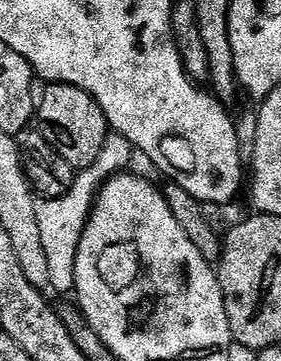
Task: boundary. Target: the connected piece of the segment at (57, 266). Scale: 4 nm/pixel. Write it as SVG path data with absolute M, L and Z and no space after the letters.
M110 131L104 138L99 155L85 170L74 175L72 187L62 197L38 197L35 204L35 216L38 217L39 232L42 233L42 243L49 263L50 287L59 292L72 293L75 288L74 270L75 258L78 256L79 241L89 222L100 189L114 175L126 171L135 155L135 147L125 136Z

